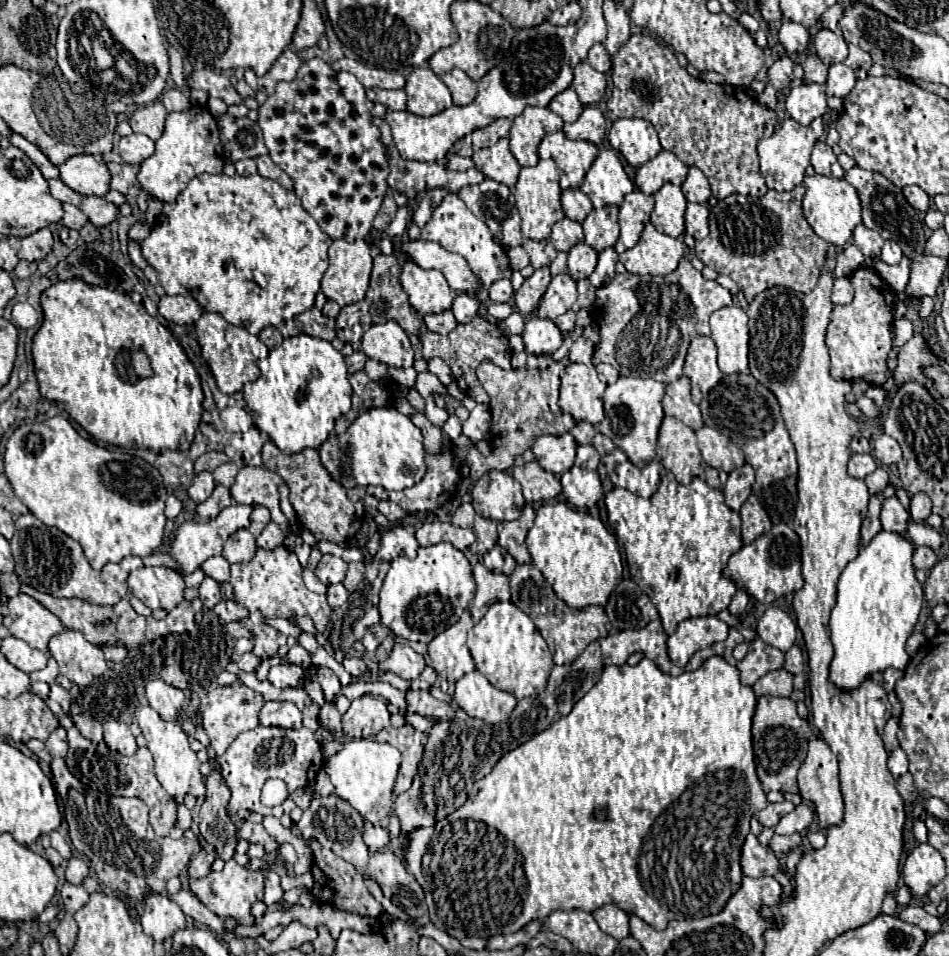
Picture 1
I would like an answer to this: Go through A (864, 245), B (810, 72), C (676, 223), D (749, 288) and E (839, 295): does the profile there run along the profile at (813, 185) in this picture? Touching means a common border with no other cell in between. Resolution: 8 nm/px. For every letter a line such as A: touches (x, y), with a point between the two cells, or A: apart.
A: touches (853, 231)
B: apart
C: apart
D: touches (807, 221)
E: apart

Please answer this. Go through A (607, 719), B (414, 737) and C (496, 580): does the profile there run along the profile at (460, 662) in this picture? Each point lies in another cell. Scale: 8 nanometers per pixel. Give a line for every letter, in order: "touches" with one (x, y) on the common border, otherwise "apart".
A: apart
B: apart
C: touches (471, 616)

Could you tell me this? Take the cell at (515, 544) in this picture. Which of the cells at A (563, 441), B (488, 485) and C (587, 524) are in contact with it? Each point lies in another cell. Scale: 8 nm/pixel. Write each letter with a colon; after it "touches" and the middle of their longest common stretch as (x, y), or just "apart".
A: apart
B: touches (513, 520)
C: touches (527, 533)

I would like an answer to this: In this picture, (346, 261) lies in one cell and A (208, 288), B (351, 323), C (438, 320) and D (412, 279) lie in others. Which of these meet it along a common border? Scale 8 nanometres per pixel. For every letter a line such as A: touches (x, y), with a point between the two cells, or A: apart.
A: touches (328, 264)
B: touches (367, 289)
C: apart
D: apart

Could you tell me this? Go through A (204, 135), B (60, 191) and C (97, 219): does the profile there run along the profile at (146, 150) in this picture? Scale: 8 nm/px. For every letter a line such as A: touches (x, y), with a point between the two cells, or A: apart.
A: touches (151, 155)
B: apart
C: apart

